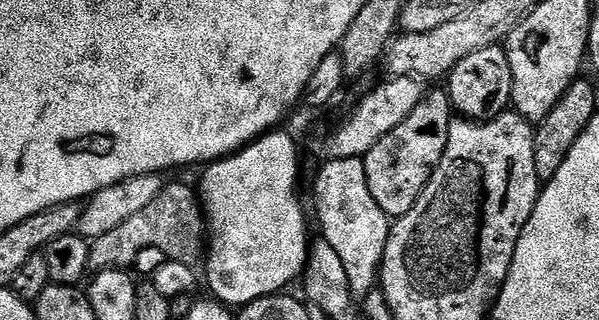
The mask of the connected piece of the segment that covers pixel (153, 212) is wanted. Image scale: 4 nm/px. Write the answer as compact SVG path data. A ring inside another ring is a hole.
M168 183L164 186L161 194L157 194L157 198L153 198L153 202L149 202L149 206L145 206L145 210L141 210L141 214L133 214L133 218L129 218L129 222L117 226L117 230L113 230L110 234L104 234L102 238L93 241L91 246L92 269L95 272L110 268L130 269L137 256L146 247L161 247L168 260L176 260L182 264L194 265L198 256L200 259L205 248L205 209L196 189L194 192L187 184Z

